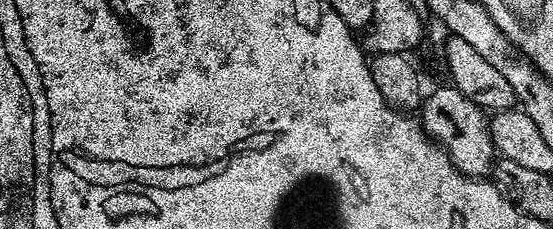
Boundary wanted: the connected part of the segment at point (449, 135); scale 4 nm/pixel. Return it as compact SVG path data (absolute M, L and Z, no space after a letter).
M439 86L434 89L435 134L431 139L447 153L447 157L463 175L486 177L497 160L488 113L476 106L469 98L465 98L461 90L453 86L446 87Z

